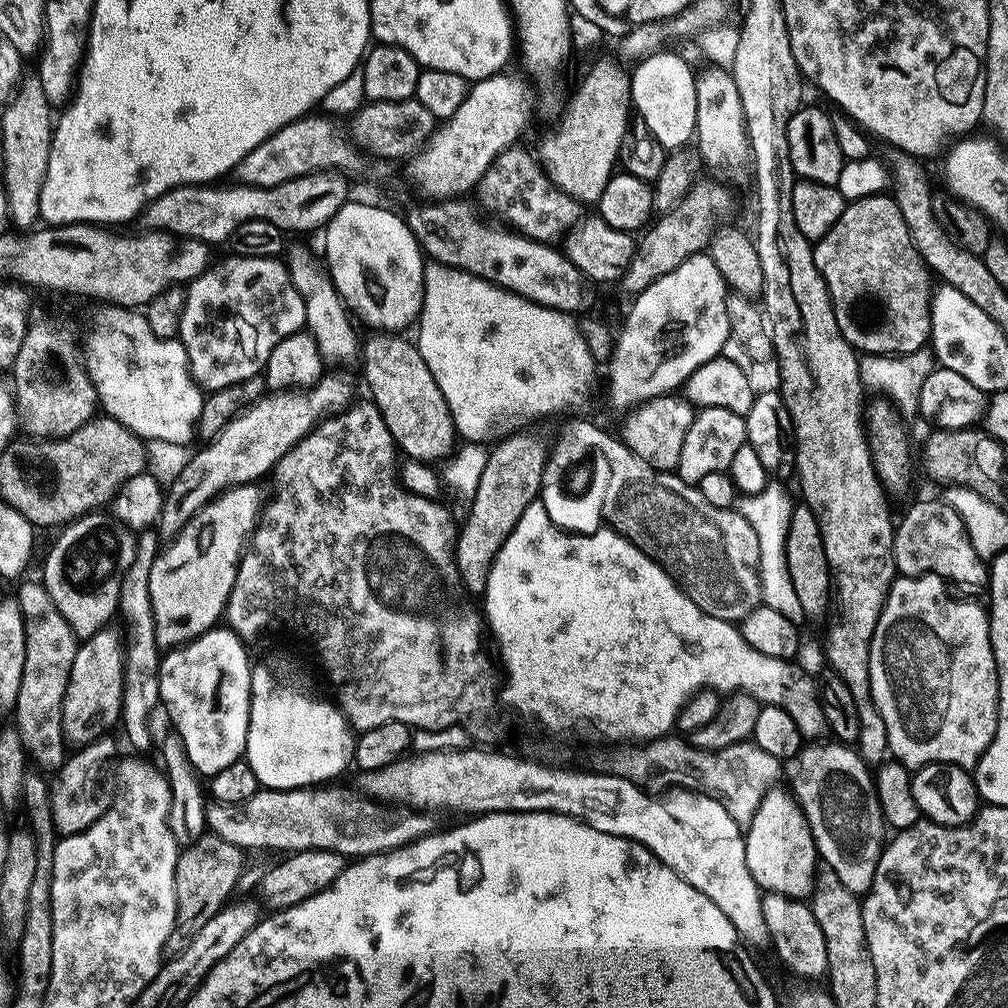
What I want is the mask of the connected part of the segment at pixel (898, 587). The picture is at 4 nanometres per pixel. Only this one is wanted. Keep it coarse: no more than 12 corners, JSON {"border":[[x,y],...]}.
{"border":[[897,575],[870,690],[905,768],[975,769],[998,726],[989,613]]}

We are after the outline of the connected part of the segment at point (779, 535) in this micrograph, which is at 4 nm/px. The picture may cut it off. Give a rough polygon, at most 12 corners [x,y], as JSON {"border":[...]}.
{"border":[[783,483],[741,495],[758,536],[763,607],[800,626],[806,618],[786,570],[794,500]]}

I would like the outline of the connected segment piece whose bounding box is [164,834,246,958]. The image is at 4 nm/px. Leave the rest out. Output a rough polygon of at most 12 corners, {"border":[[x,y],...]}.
{"border":[[211,834],[181,851],[165,957],[229,903],[246,864]]}

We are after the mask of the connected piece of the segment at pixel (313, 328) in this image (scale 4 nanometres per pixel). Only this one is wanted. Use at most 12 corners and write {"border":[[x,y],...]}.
{"border":[[304,244],[286,248],[306,306],[306,330],[325,365],[362,348],[357,325],[325,261]]}

